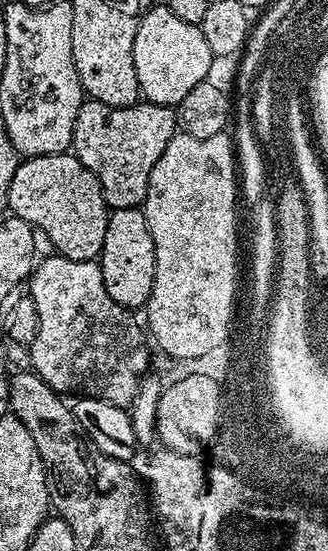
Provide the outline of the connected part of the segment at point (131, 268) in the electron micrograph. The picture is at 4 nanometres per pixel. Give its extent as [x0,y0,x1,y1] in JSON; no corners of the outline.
[99,206,156,312]

